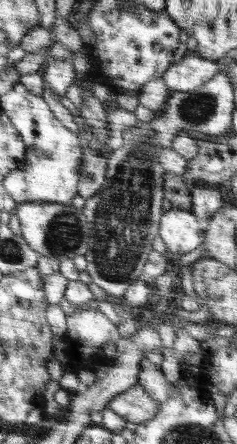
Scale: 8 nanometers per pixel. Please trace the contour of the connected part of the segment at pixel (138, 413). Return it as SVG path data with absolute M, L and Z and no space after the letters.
M136 384L122 394L114 396L105 409L112 410L128 422L142 424L142 422L154 418L160 406L157 400L149 397L142 385Z

